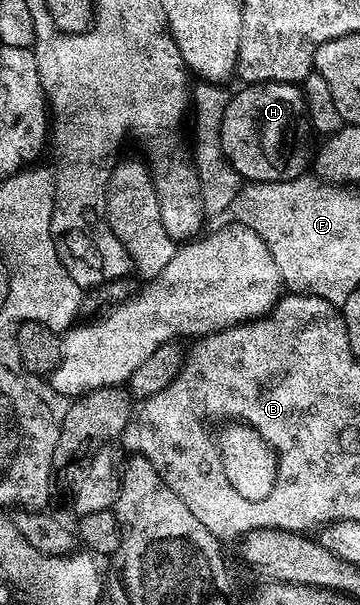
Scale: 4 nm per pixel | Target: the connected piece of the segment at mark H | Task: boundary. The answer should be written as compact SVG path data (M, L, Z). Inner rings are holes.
M267 81L241 88L245 89L230 96L221 124L221 153L238 178L252 183L290 181L302 176L311 165L311 126L304 92L287 81Z

